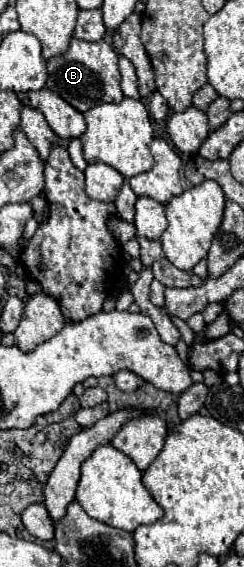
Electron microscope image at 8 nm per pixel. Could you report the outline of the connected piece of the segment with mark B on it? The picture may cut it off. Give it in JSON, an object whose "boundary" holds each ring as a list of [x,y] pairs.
{"boundary":[[[72,39],[70,49],[64,55],[58,55],[48,61],[48,83],[46,87],[68,101],[80,113],[86,113],[98,103],[120,103],[124,99],[120,89],[120,71],[118,71],[118,53],[106,41],[82,41]]]}

